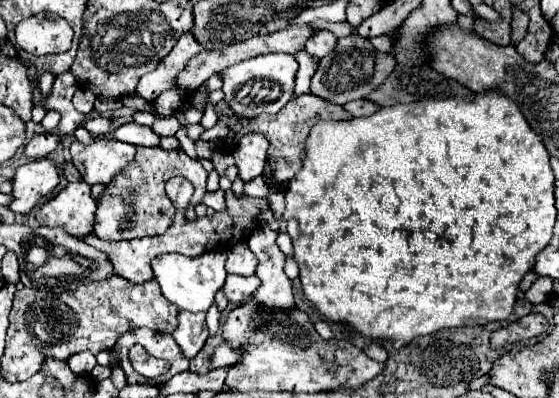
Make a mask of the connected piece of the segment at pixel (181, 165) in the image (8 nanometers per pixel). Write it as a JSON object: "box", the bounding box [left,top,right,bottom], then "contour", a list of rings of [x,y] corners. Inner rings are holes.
{"box":[93,147,207,241],"contour":[[[137,147],[135,159],[129,165],[125,165],[121,169],[121,173],[117,173],[113,177],[113,181],[103,189],[103,193],[99,197],[99,207],[95,213],[93,235],[97,235],[99,239],[107,239],[107,241],[121,241],[121,239],[153,235],[151,209],[153,209],[153,213],[155,213],[155,209],[157,209],[157,213],[169,213],[171,207],[169,207],[169,203],[167,203],[169,199],[165,195],[161,195],[157,201],[153,201],[155,197],[149,199],[149,193],[165,193],[163,191],[165,181],[175,175],[183,175],[195,185],[195,193],[191,197],[187,211],[185,211],[185,219],[189,219],[189,221],[197,219],[195,205],[201,203],[201,199],[205,195],[205,181],[207,181],[207,171],[203,169],[203,165],[199,161],[189,159],[183,151],[165,151],[161,147],[151,147],[151,149]],[[151,185],[161,185],[161,187],[153,189]]]}

